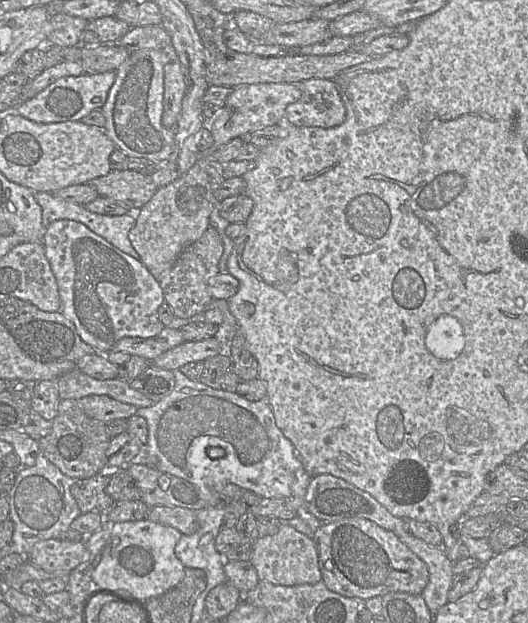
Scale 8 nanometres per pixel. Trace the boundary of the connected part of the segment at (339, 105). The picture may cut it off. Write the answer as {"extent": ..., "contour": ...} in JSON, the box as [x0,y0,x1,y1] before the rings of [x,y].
{"extent":[286,79,345,128],"contour":[[[307,79],[297,85],[301,97],[286,107],[287,127],[332,128],[344,121],[345,106],[332,79]]]}

